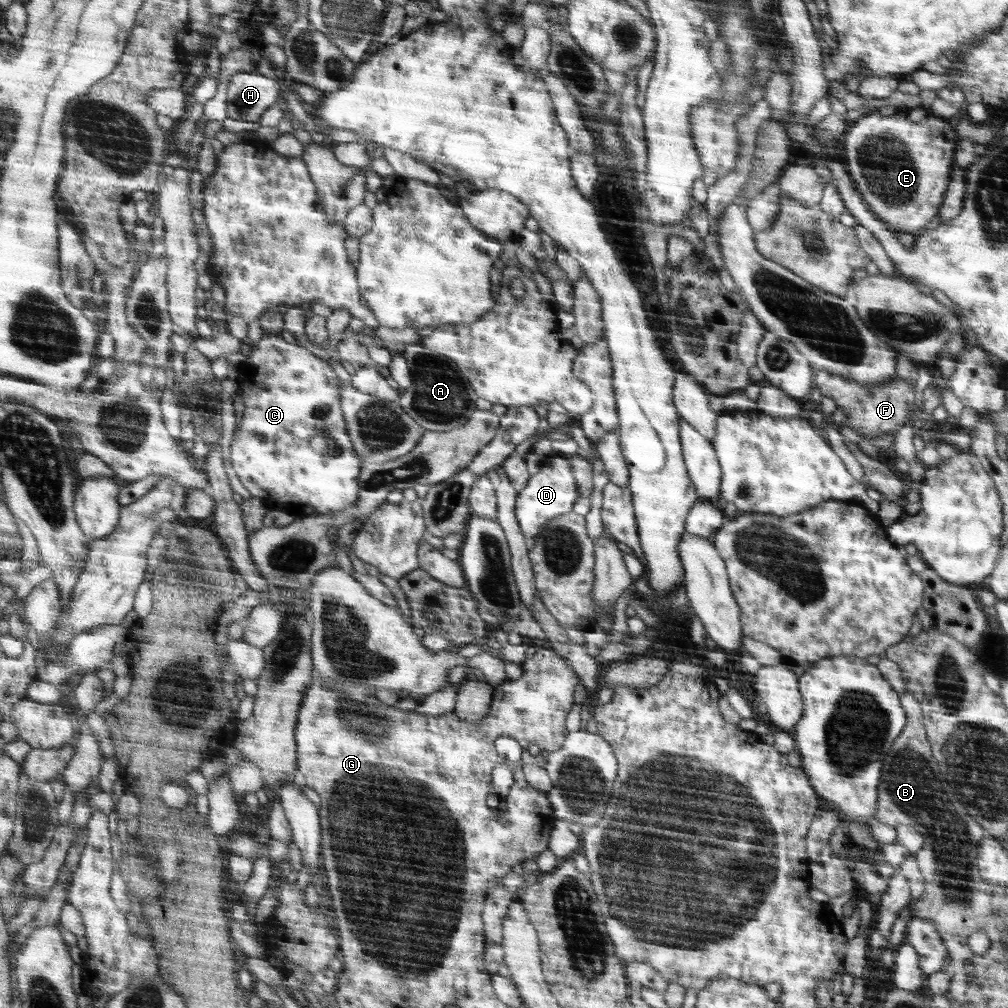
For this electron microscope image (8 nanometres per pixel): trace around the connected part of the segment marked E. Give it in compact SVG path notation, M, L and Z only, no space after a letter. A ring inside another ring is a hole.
M922 107L907 109L906 112L898 112L894 116L882 116L878 112L872 112L860 120L856 120L850 130L846 132L844 136L844 152L846 152L846 158L842 158L843 162L848 164L847 172L850 178L855 183L855 188L860 194L862 194L863 200L868 204L869 208L873 213L876 214L891 230L896 230L905 233L912 233L917 235L918 230L926 228L926 224L939 214L940 208L942 207L942 200L944 200L944 194L948 190L948 184L950 184L950 172L952 172L952 166L954 166L954 152L956 152L956 142L958 142L957 131L951 126L949 121L946 119L939 118L938 116L932 116L932 113L928 109Z

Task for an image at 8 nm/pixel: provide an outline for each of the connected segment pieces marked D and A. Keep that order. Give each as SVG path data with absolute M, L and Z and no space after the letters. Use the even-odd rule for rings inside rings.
M555 454L553 462L549 466L541 464L538 473L530 476L525 488L518 493L516 499L515 515L527 543L533 544L533 540L537 538L537 534L543 530L544 524L547 524L548 520L572 511L579 497L576 478L572 473L570 463L564 459L564 455Z
M423 344L406 345L401 354L408 363L411 387L410 394L400 396L398 403L404 404L404 408L416 416L412 419L423 425L426 431L446 432L464 425L476 409L479 396L458 366L448 357L430 352Z

